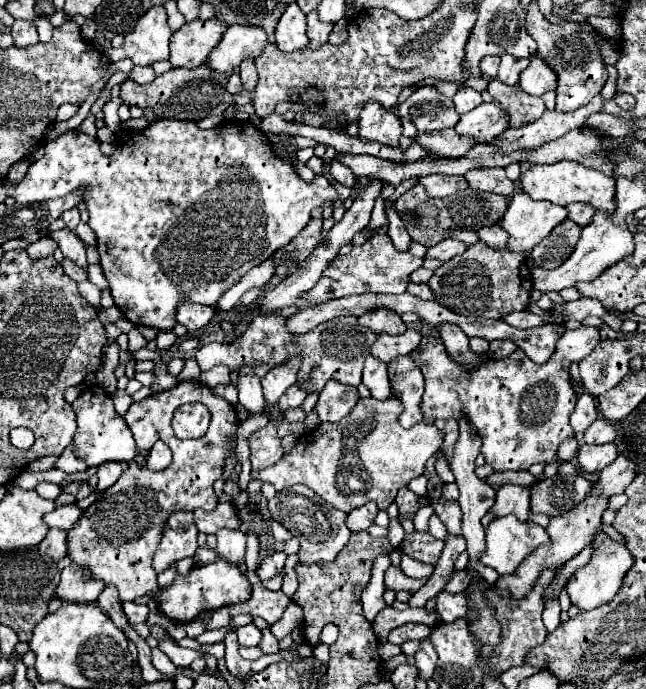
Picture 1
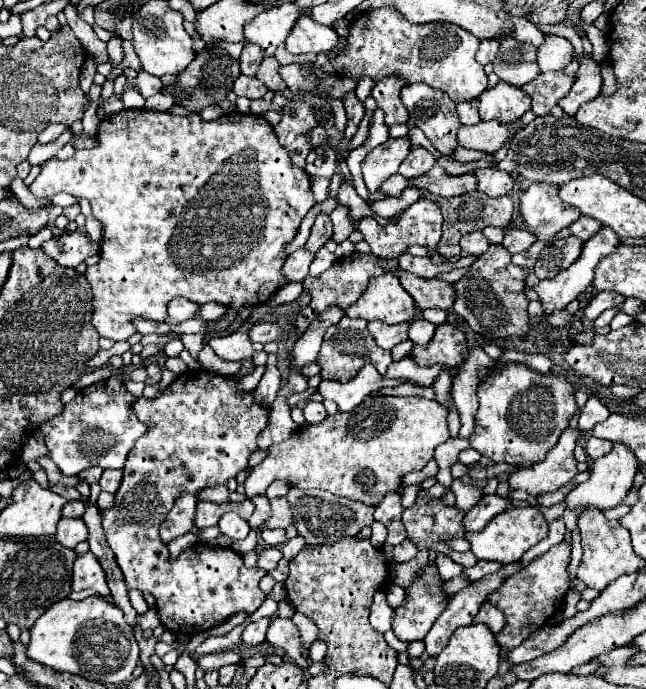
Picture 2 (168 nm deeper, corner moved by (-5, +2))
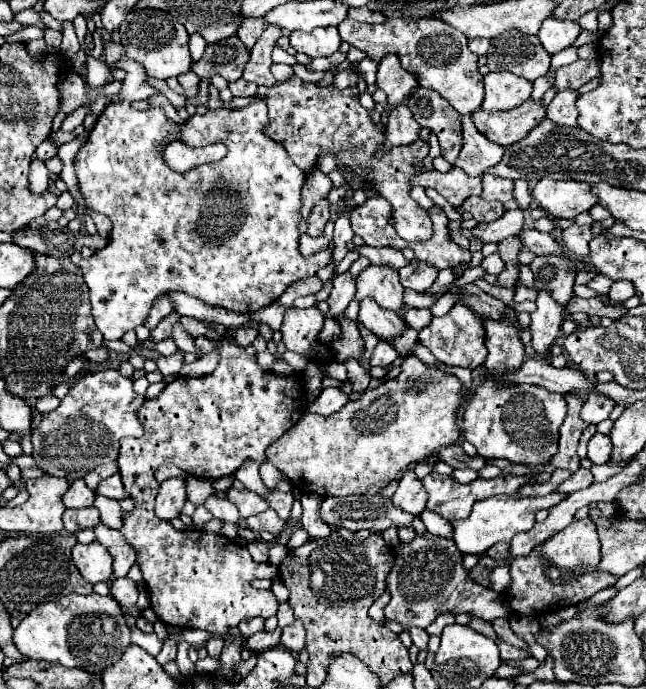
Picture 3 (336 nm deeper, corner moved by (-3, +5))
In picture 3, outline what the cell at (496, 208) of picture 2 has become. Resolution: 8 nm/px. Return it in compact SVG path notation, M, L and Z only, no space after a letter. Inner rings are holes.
M469 197L463 201L459 211L471 215L473 219L477 219L477 223L491 223L503 217L505 207L499 201L485 201L483 197Z

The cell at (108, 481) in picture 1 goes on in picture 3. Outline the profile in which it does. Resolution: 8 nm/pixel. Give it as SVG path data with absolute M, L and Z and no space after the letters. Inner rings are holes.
M113 473L111 477L103 479L99 483L99 489L97 491L101 495L109 497L109 499L125 499L125 497L129 497L127 491L125 491L125 487L123 487L123 483L121 483L121 475L119 473Z

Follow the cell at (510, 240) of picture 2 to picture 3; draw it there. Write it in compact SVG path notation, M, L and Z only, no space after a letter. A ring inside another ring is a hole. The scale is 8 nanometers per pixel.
M523 229L517 237L521 245L535 255L561 255L563 253L561 245L547 233L539 233L535 229Z

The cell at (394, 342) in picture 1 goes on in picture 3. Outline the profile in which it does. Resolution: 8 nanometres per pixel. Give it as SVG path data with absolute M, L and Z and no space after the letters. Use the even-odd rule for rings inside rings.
M365 299L361 303L359 321L367 329L371 329L377 335L377 339L381 339L381 341L395 339L395 337L399 337L405 331L405 323L403 323L403 319L397 313L387 311L387 309L381 309L371 299Z

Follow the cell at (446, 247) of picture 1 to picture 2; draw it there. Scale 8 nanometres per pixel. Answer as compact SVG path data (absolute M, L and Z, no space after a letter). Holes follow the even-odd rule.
M481 230L465 234L459 244L461 244L461 248L463 248L467 254L475 254L475 256L477 256L477 254L483 254L483 252L491 246L491 242L485 238L485 234L483 234Z

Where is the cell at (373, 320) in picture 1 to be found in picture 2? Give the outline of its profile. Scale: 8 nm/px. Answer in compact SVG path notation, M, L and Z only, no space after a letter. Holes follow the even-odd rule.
M383 274L369 278L367 290L355 300L345 314L349 318L363 320L383 320L385 324L411 322L417 316L413 298L401 290L401 282L395 274Z

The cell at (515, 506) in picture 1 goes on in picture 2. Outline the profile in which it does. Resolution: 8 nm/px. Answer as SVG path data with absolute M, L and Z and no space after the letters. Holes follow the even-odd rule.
M565 430L555 448L549 450L545 460L513 472L509 476L509 486L513 490L525 490L531 496L539 496L545 492L555 492L571 482L577 474L577 460L573 458L573 450L579 438L579 430Z

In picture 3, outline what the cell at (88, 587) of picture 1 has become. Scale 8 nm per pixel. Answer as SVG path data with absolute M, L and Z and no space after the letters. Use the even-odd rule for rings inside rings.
M93 541L91 545L77 543L71 553L73 553L73 561L85 581L89 581L91 585L95 585L99 581L105 581L105 583L111 581L113 557L101 543L97 543L97 541Z

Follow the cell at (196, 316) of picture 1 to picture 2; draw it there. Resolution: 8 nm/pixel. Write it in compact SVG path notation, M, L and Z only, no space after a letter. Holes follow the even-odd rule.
M173 298L169 302L169 310L167 310L165 322L167 324L179 324L183 320L189 320L197 312L197 308L199 308L199 304L189 302L187 298Z

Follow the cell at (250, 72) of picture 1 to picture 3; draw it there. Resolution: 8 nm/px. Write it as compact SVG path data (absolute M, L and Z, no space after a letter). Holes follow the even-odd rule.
M245 19L243 21L243 25L239 27L239 31L237 31L237 35L239 35L239 39L243 41L243 45L247 47L247 51L251 51L251 47L257 43L257 39L261 37L261 33L265 31L265 23L263 23L263 19Z

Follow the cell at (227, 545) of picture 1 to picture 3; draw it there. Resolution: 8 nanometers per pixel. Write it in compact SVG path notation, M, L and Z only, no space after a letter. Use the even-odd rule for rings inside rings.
M211 495L211 497L205 501L205 507L213 513L215 519L229 521L229 523L239 523L239 511L237 511L235 505L231 505L229 499L219 499L219 497Z

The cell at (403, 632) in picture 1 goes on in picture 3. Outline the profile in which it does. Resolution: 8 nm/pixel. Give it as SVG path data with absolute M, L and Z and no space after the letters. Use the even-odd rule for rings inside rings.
M417 535L409 545L399 545L395 549L395 567L387 577L387 591L391 593L391 603L385 607L385 617L403 625L403 629L419 627L425 629L433 623L443 611L455 613L473 613L485 621L497 617L511 617L511 609L501 593L481 587L467 577L467 569L461 565L463 553L457 551L455 541L435 537L435 535Z

